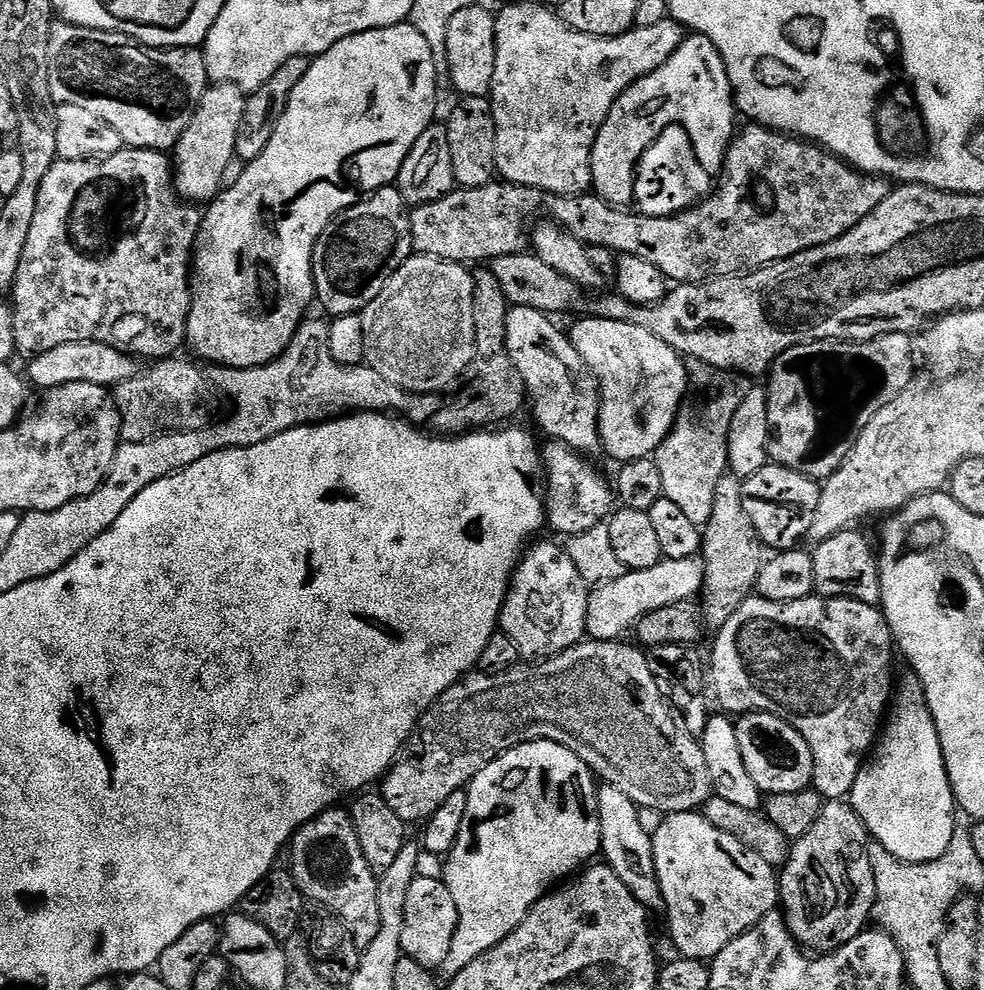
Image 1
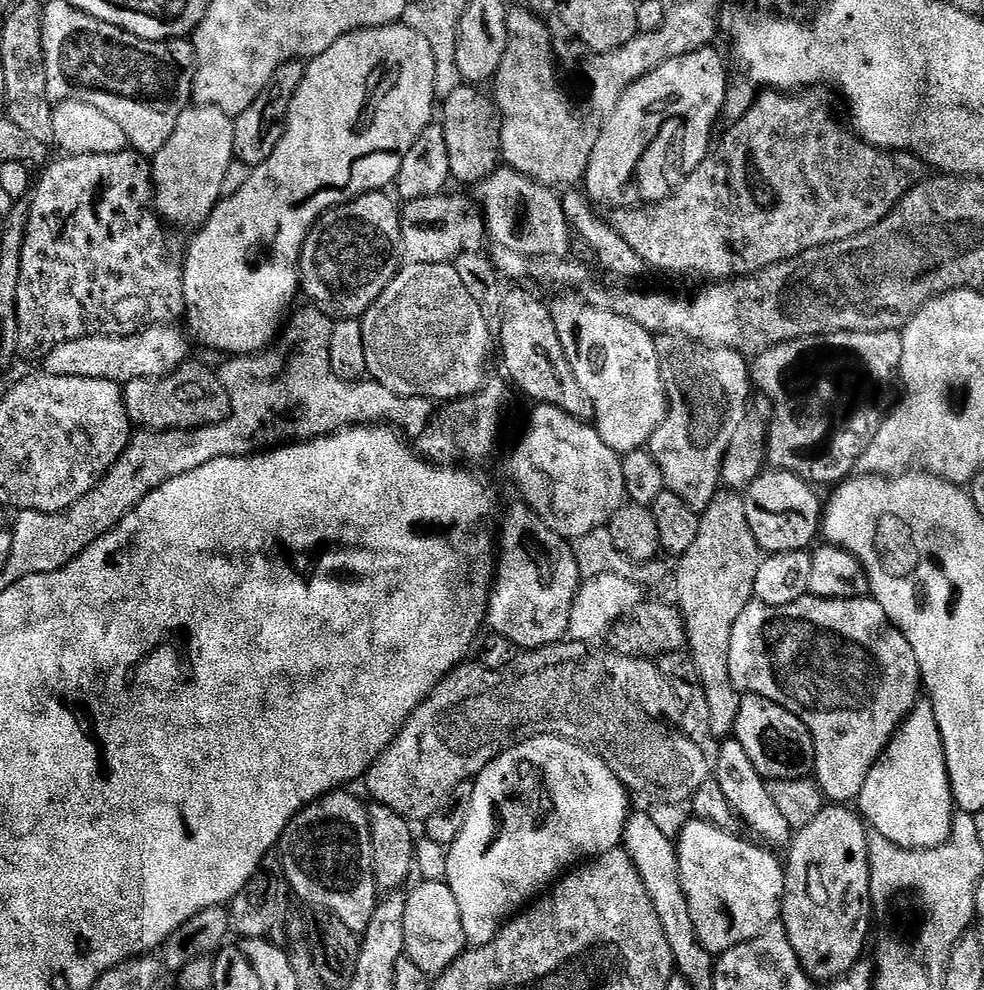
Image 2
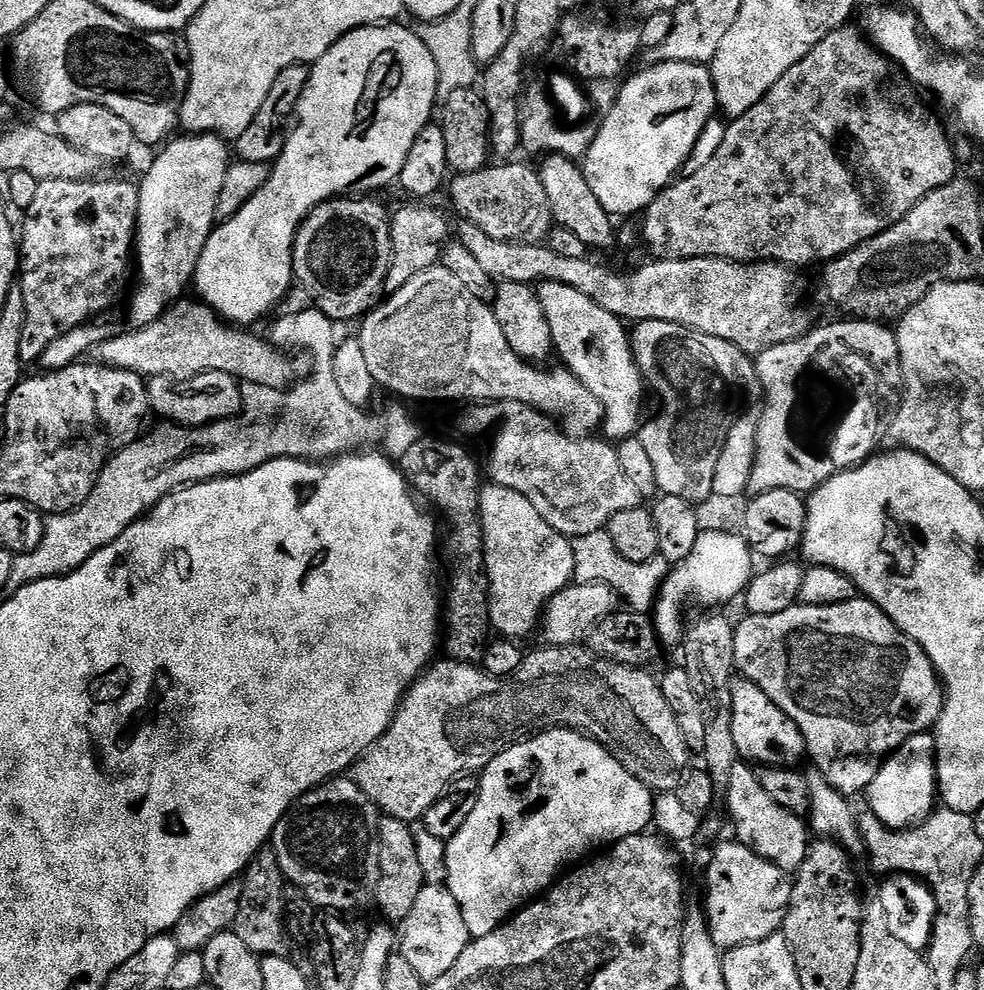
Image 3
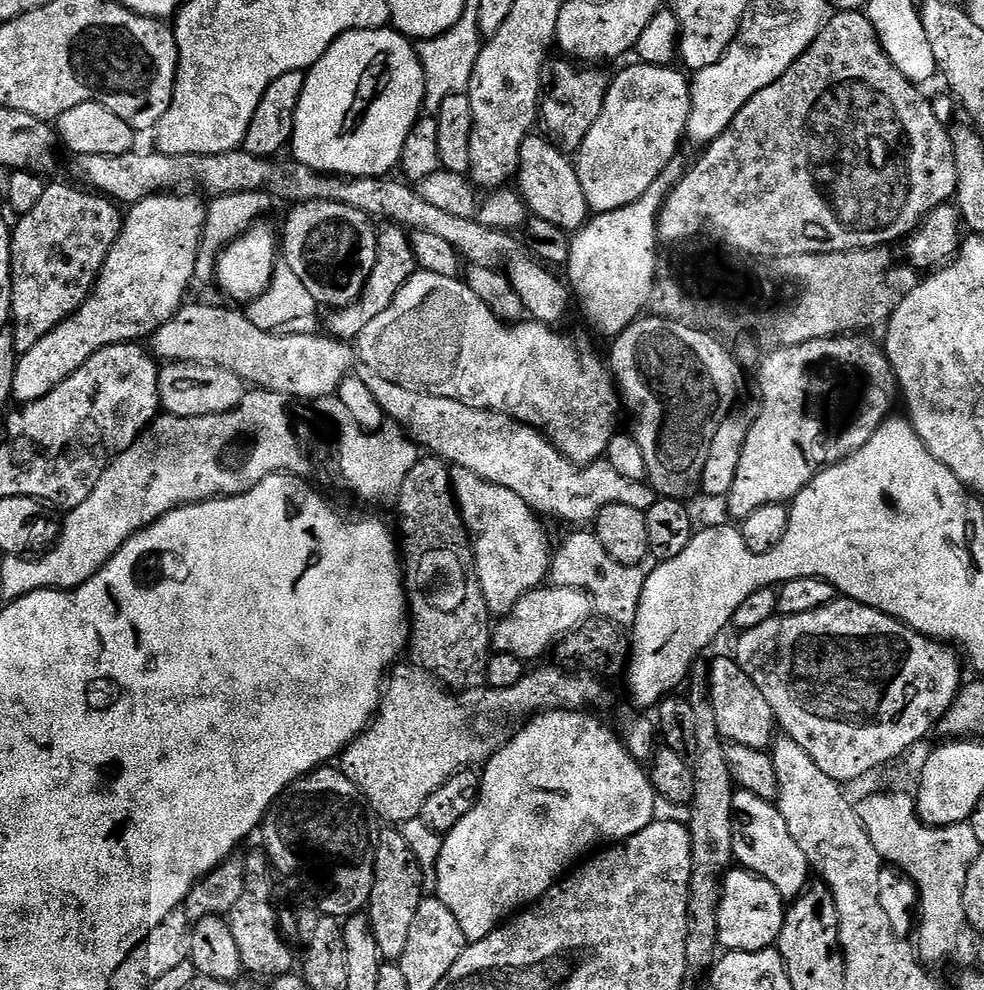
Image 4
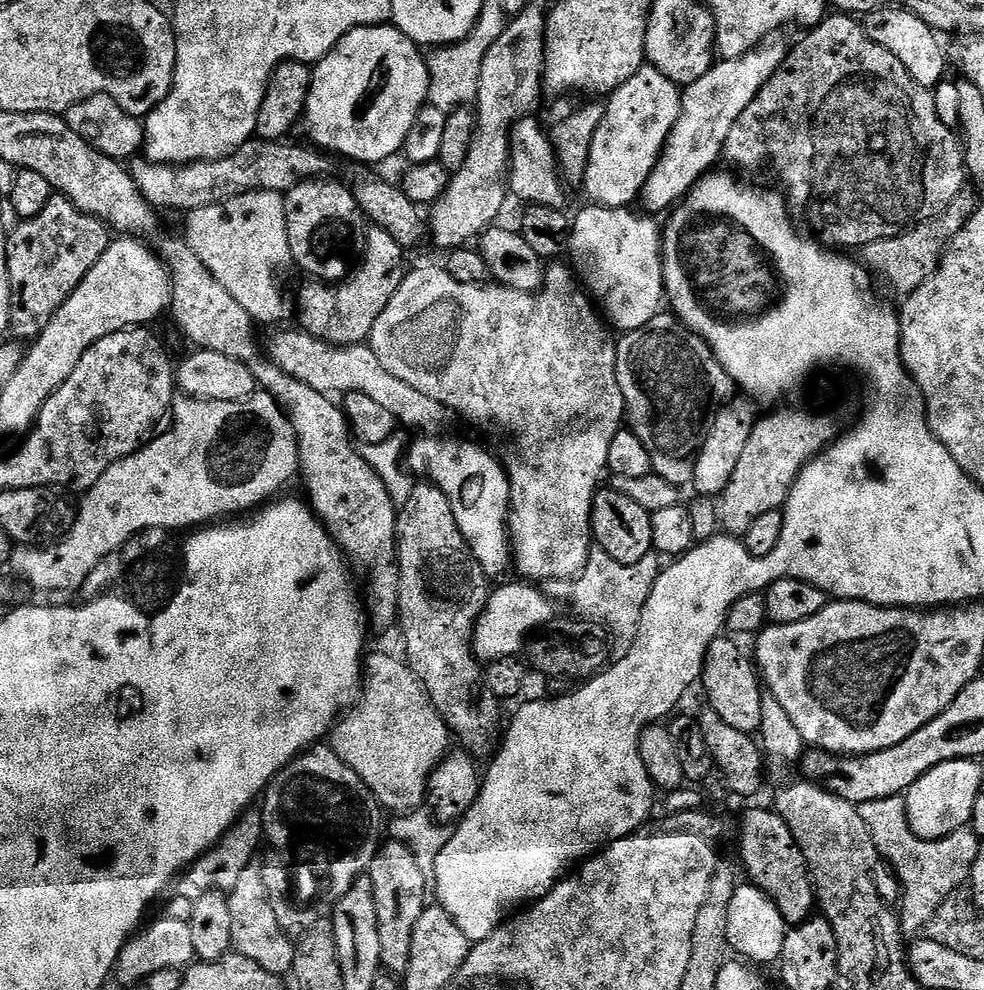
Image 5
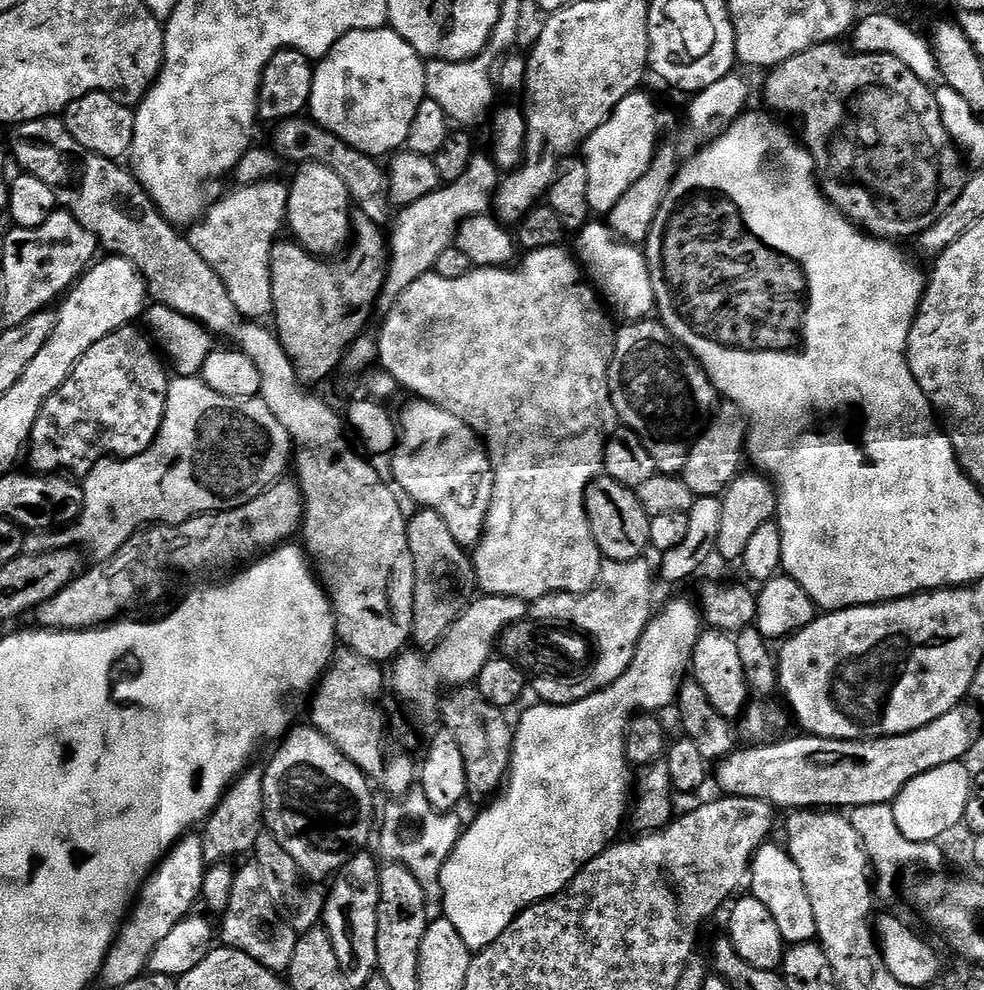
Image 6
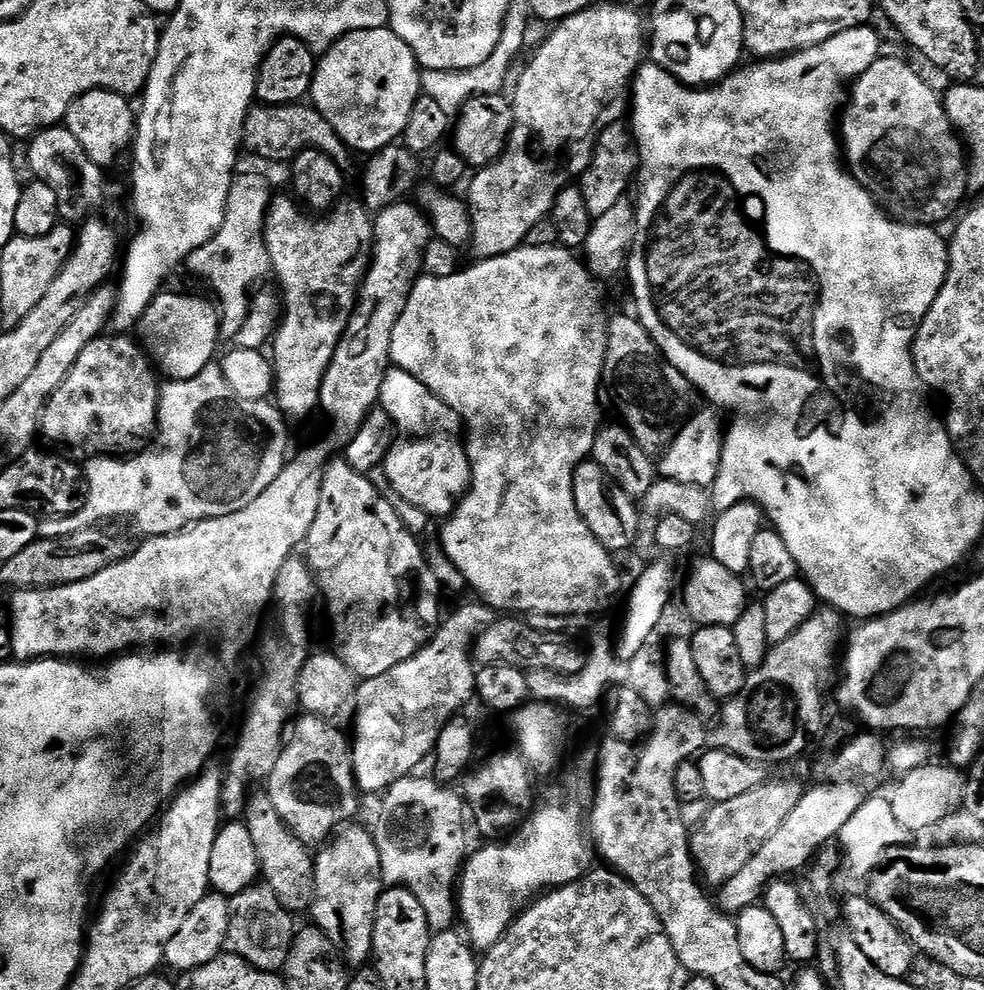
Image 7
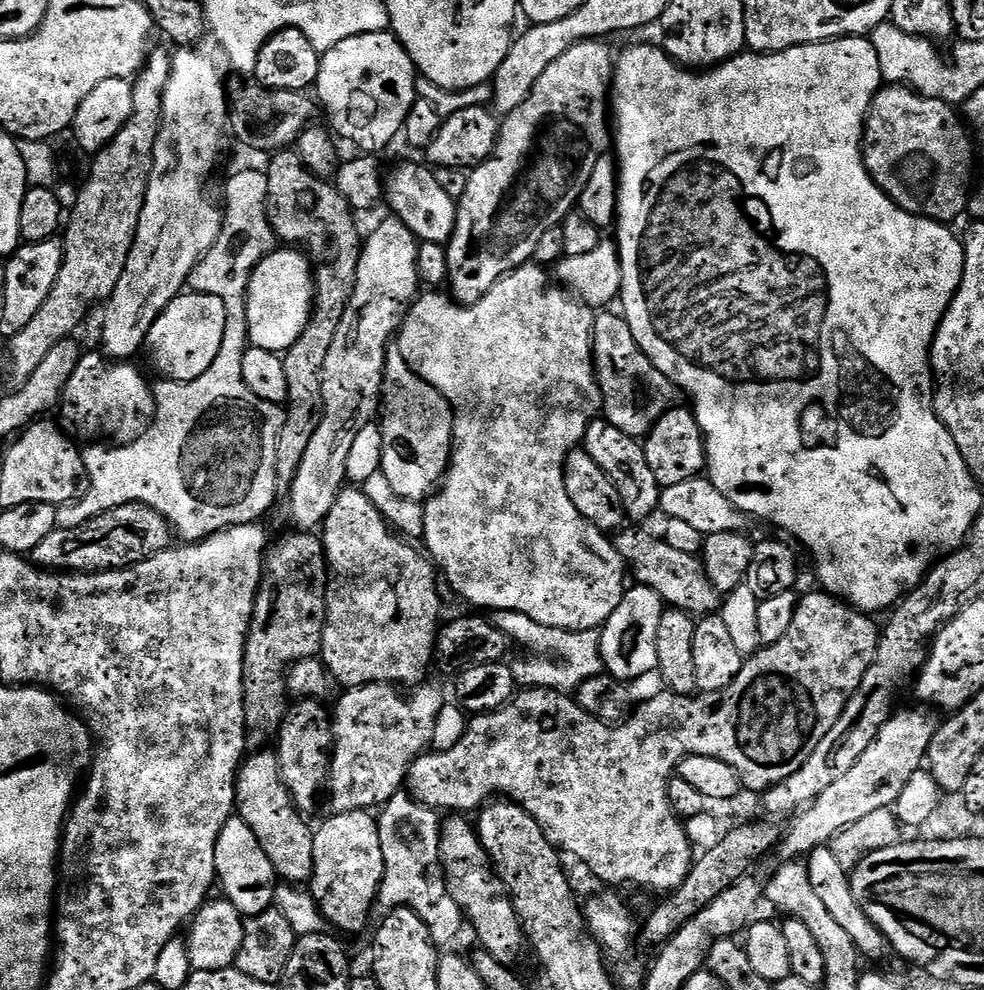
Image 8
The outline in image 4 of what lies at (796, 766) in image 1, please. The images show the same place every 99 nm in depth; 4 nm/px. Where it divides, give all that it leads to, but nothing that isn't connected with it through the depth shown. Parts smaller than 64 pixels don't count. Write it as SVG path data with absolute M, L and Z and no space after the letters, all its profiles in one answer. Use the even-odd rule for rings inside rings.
M731 655L720 656L712 664L712 686L710 701L717 718L718 728L728 744L741 744L765 750L773 747L778 736L778 725L770 702L766 702L762 690L754 686L750 674Z

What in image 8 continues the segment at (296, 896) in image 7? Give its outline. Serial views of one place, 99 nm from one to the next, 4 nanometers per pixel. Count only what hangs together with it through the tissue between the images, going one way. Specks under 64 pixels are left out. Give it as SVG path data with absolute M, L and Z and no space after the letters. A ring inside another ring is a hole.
M256 750L241 763L240 771L236 777L236 807L235 815L242 817L243 821L254 831L255 837L260 841L266 856L274 866L277 877L285 883L293 885L306 884L311 881L313 870L313 838L315 831L308 826L305 815L300 812L292 801L290 790L282 778L280 758L275 751Z

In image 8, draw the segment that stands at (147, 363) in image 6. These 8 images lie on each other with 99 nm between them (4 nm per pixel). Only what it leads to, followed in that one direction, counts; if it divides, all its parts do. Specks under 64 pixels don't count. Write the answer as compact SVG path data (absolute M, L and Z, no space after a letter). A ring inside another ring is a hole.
M85 351L81 355L74 374L70 374L60 394L58 412L64 415L63 423L73 433L109 436L112 439L109 441L117 445L130 444L148 429L154 419L156 403L153 387L148 386L143 374L132 362L113 362L107 355L97 352Z

